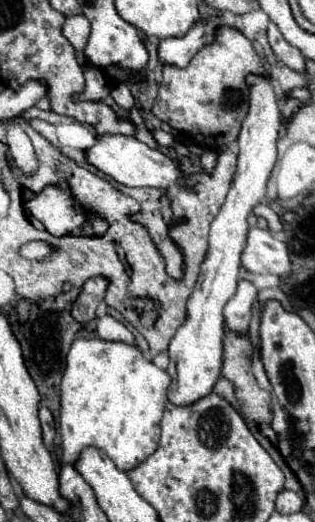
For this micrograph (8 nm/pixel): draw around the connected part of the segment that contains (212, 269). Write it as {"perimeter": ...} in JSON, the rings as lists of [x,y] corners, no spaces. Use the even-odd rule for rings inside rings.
{"perimeter":[[[250,75],[250,113],[242,123],[242,131],[238,135],[238,169],[232,179],[232,187],[228,191],[226,201],[222,203],[218,215],[210,225],[208,251],[200,265],[200,275],[196,287],[186,305],[186,321],[178,327],[172,337],[168,351],[168,375],[172,377],[172,385],[168,389],[168,401],[174,405],[190,405],[198,399],[212,393],[214,383],[222,371],[222,339],[224,339],[224,319],[222,309],[226,301],[236,293],[238,273],[240,273],[240,255],[248,237],[248,215],[254,205],[264,201],[266,183],[270,171],[276,163],[276,141],[280,131],[280,111],[268,77]]]}

